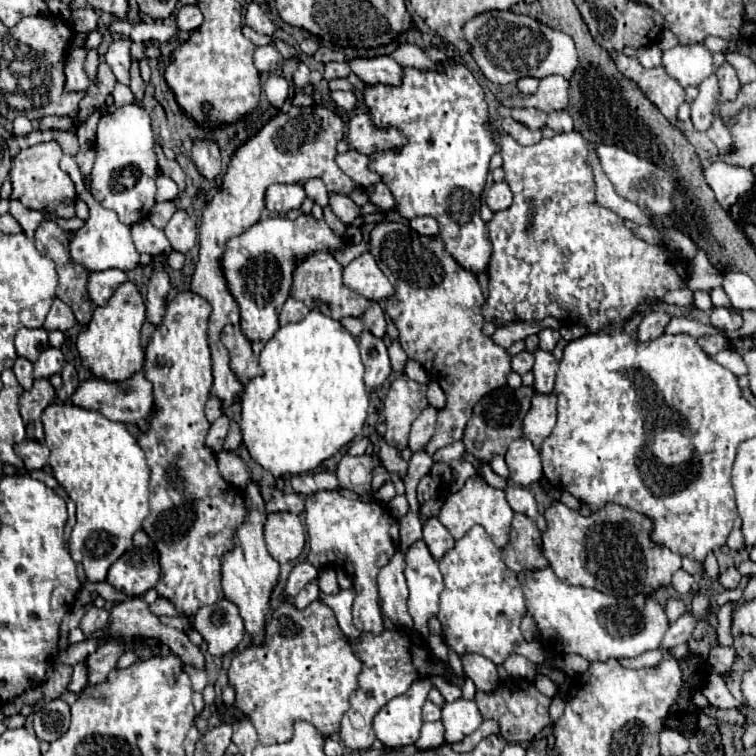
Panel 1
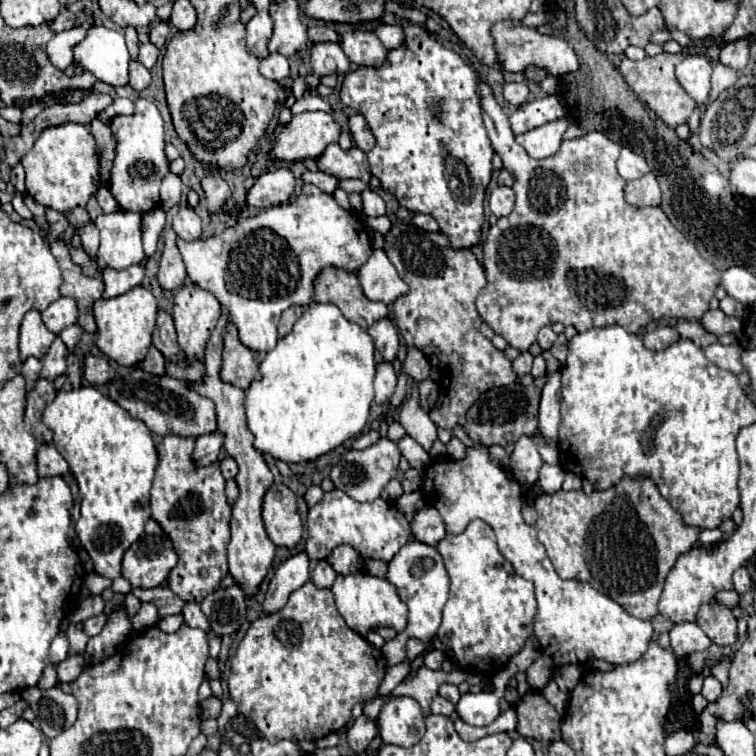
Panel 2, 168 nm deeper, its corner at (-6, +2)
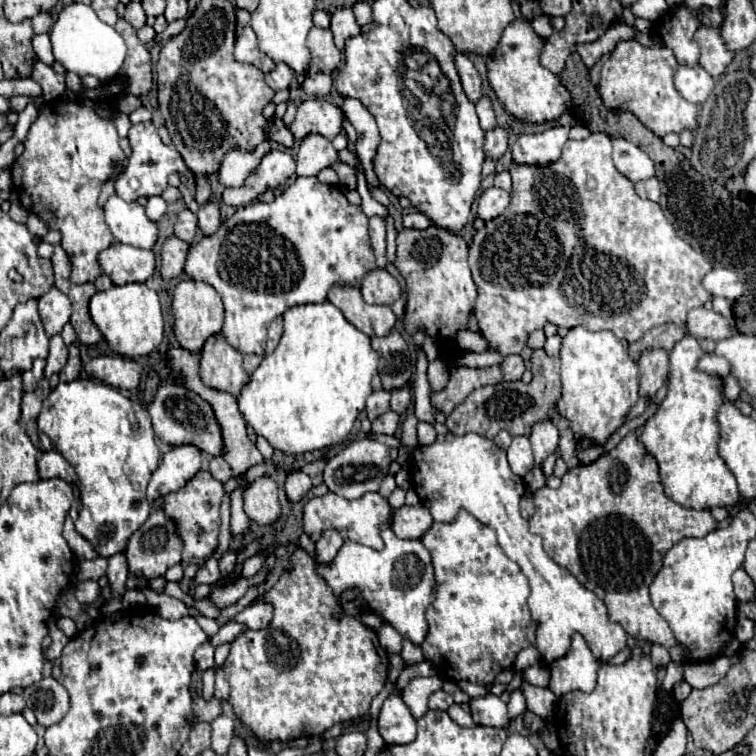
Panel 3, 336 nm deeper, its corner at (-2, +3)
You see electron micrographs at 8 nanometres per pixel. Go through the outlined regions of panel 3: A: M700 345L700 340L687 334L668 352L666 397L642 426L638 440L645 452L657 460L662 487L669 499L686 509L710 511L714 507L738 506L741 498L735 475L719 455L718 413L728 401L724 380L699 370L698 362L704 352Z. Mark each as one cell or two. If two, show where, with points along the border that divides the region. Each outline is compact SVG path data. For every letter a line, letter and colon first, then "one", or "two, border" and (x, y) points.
A: one

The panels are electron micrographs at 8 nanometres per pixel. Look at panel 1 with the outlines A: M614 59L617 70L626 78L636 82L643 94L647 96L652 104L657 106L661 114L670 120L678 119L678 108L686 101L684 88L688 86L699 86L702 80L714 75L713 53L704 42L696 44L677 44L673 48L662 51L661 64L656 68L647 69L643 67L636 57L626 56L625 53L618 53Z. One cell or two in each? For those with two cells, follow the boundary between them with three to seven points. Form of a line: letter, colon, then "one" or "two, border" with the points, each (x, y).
A: two, border (659, 65), (670, 76), (683, 88)

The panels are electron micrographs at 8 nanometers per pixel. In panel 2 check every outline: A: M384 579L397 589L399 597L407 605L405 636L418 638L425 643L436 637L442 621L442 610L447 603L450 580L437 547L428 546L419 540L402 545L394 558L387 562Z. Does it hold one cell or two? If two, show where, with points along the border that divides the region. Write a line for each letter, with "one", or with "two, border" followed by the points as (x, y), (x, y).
A: one

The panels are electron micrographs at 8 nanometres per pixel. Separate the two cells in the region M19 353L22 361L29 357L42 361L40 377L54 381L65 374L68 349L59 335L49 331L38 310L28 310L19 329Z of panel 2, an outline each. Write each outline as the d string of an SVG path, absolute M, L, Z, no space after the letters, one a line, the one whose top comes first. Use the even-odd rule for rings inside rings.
M35 309L28 310L23 315L19 329L20 359L25 361L34 357L42 361L55 338L56 334L43 323L41 313Z
M56 335L55 341L49 347L49 351L42 359L42 370L40 377L54 381L58 376L65 374L66 361L68 360L68 349L59 335Z

